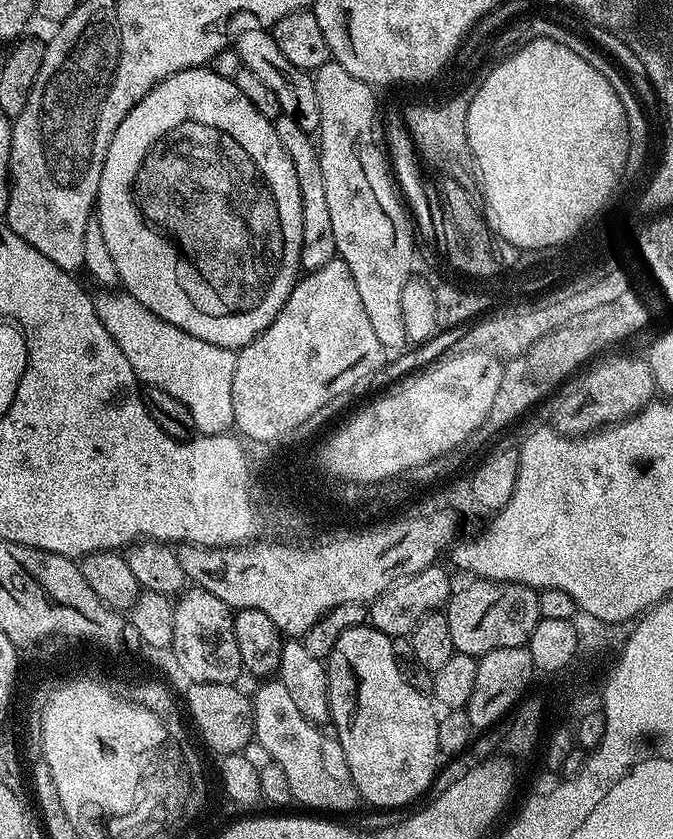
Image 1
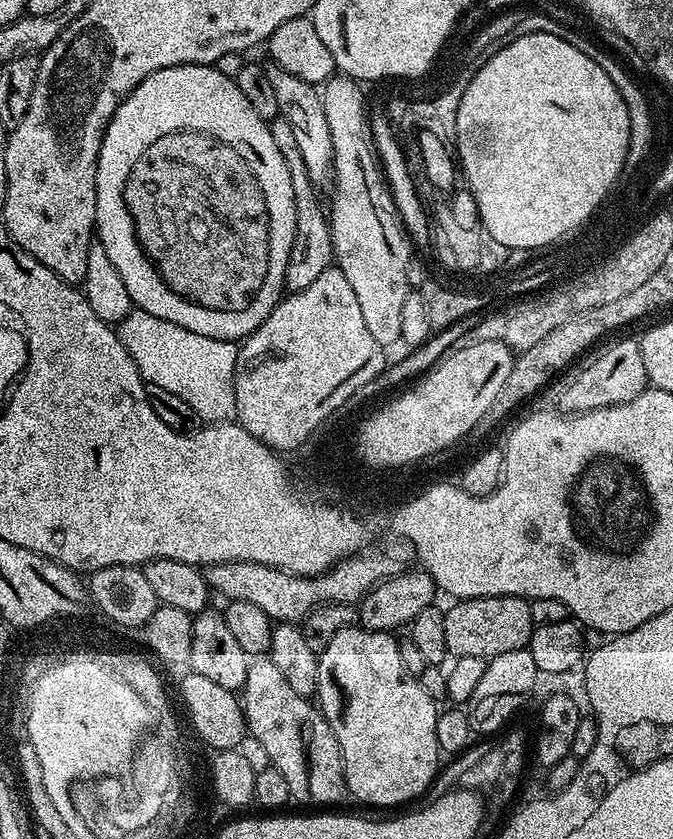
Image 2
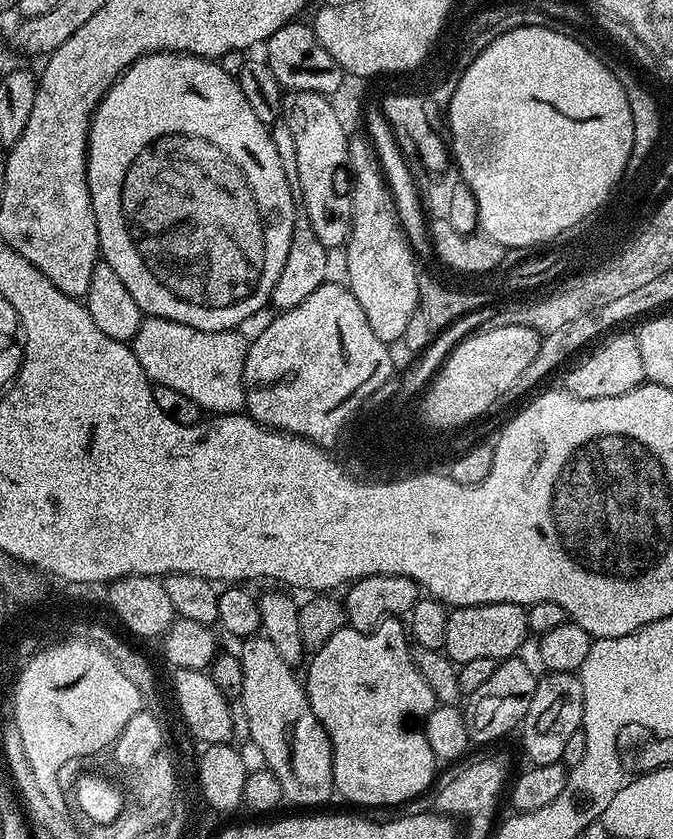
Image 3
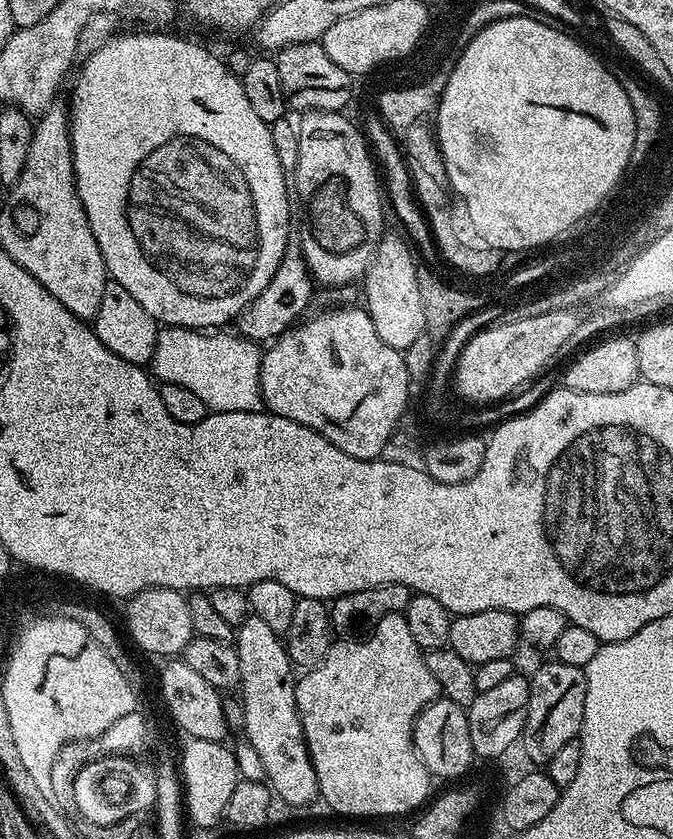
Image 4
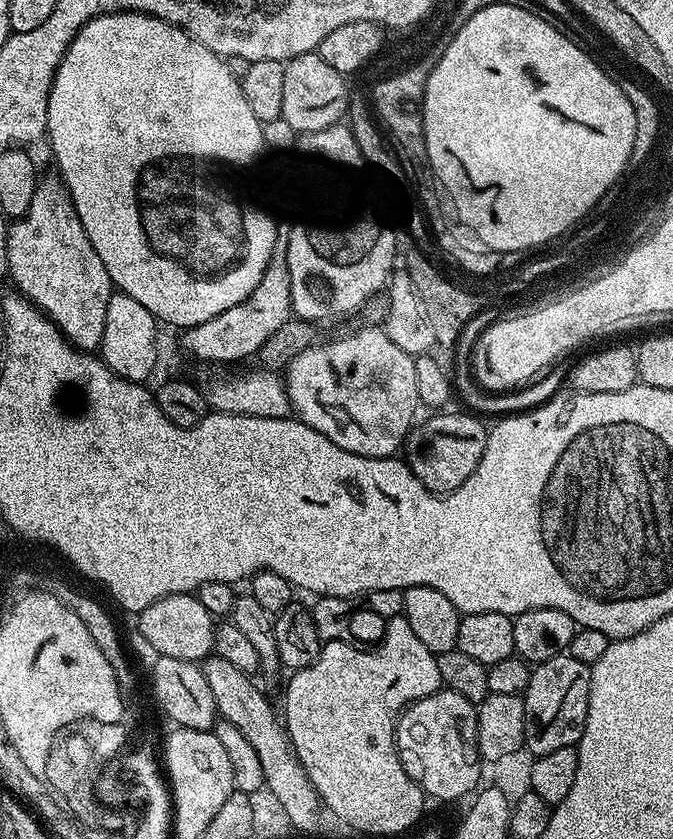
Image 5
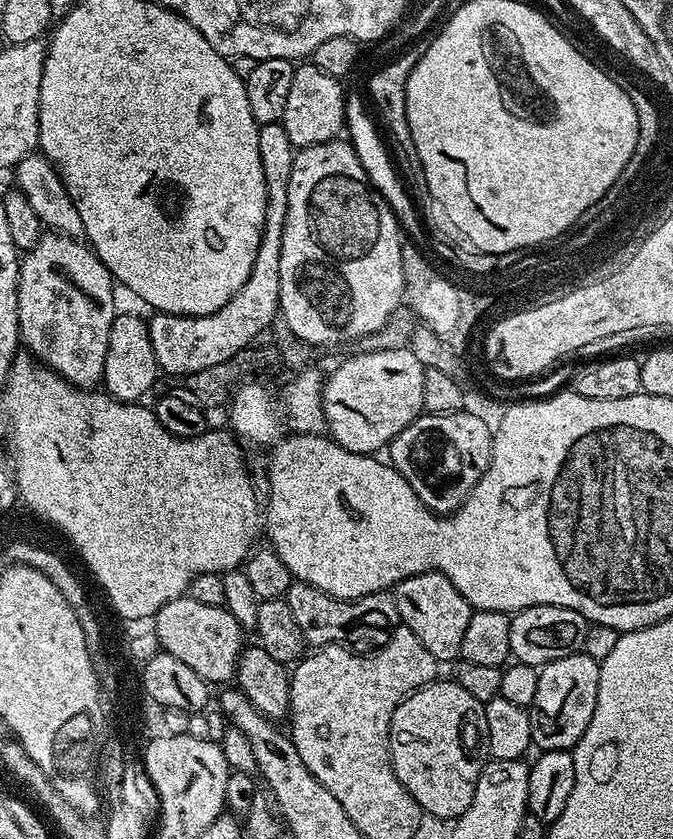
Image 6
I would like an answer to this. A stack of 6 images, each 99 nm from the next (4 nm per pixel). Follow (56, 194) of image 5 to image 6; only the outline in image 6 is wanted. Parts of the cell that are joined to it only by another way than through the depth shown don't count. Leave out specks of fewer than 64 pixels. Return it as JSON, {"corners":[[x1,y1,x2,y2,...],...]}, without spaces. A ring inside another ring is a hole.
{"corners":[[45,231,20,261,18,322,23,347,74,387,95,389,104,378,111,324,118,315,115,291,112,275,87,243]]}

